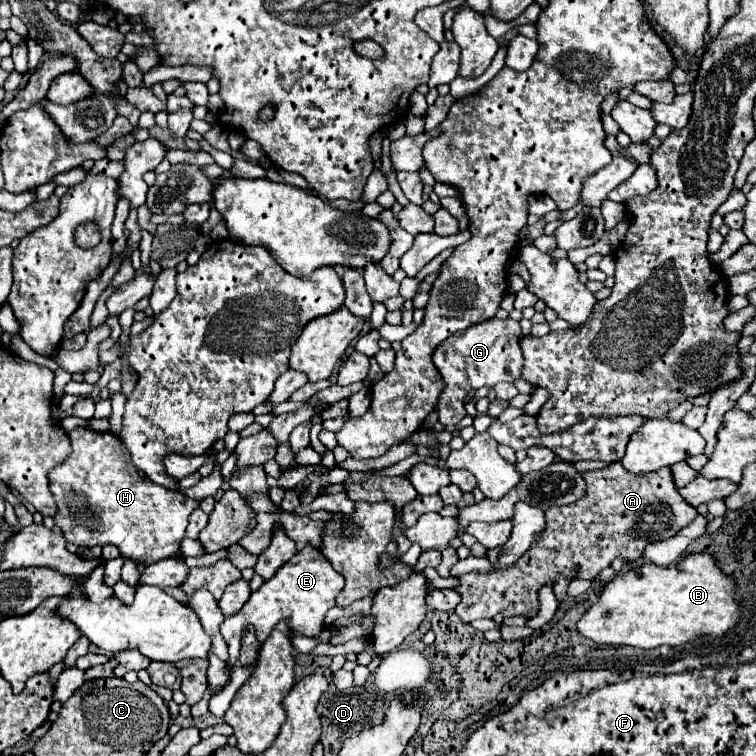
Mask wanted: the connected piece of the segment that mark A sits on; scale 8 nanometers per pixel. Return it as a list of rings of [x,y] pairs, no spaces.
[[[610,463],[604,469],[584,471],[582,477],[586,483],[586,495],[576,503],[546,509],[544,531],[512,567],[484,575],[466,573],[460,577],[462,585],[456,591],[462,601],[458,603],[456,613],[462,621],[472,623],[474,619],[494,619],[498,613],[504,617],[534,617],[538,611],[536,591],[548,581],[554,583],[558,573],[592,581],[620,555],[626,561],[636,561],[642,557],[648,543],[670,539],[682,527],[692,523],[698,515],[694,507],[712,499],[726,499],[736,491],[736,483],[732,481],[710,481],[700,475],[690,485],[676,489],[670,467],[658,469],[656,473],[634,475],[626,471],[622,463]]]

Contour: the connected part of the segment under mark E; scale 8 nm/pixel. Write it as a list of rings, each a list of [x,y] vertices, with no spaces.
[[[304,545],[304,549],[300,549],[288,563],[284,563],[272,579],[264,581],[262,587],[250,595],[250,599],[238,613],[224,617],[220,631],[224,635],[224,641],[228,643],[230,665],[234,665],[238,659],[242,631],[246,625],[254,625],[258,641],[264,643],[280,619],[292,617],[294,633],[316,637],[322,631],[324,615],[330,607],[334,607],[334,599],[340,593],[340,589],[342,589],[342,575],[332,569],[332,565],[320,555],[316,547]]]

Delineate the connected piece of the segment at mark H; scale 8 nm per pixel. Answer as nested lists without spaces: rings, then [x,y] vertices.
[[[76,427],[74,431],[68,433],[68,437],[72,441],[72,455],[68,457],[66,463],[58,465],[50,473],[50,489],[58,505],[54,521],[62,529],[66,541],[78,547],[94,547],[94,545],[104,547],[110,543],[120,549],[122,557],[144,567],[176,555],[180,551],[180,541],[186,537],[188,517],[200,503],[196,499],[186,497],[180,491],[164,489],[148,481],[148,477],[144,477],[144,473],[140,473],[140,469],[132,465],[128,449],[114,433],[110,431],[98,433],[86,427]]]

